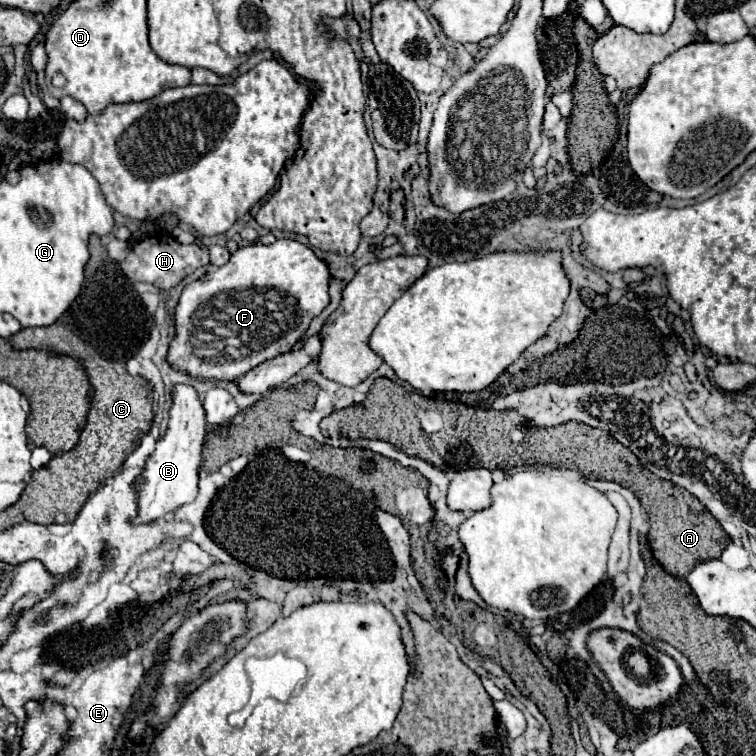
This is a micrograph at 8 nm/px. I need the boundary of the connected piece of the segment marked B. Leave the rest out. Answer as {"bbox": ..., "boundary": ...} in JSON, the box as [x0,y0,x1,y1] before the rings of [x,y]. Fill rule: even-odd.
{"bbox":[132,384,206,524],"boundary":[[[176,384],[172,388],[170,422],[166,434],[156,442],[154,452],[146,458],[144,472],[134,480],[134,492],[138,498],[138,514],[132,524],[150,524],[168,514],[174,514],[180,506],[190,504],[198,494],[198,468],[202,462],[202,444],[206,436],[206,410],[198,392],[188,384]]]}

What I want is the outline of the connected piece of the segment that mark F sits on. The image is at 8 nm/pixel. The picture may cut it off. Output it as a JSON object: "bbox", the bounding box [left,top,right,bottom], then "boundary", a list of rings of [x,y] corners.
{"bbox":[168,238,330,380],"boundary":[[[280,238],[268,246],[260,242],[242,246],[224,266],[204,274],[192,284],[186,284],[176,306],[176,346],[172,338],[168,362],[174,368],[186,370],[194,376],[210,380],[236,380],[258,364],[294,348],[294,344],[308,330],[312,318],[330,304],[328,284],[328,262],[318,258],[306,244],[298,240]]]}

